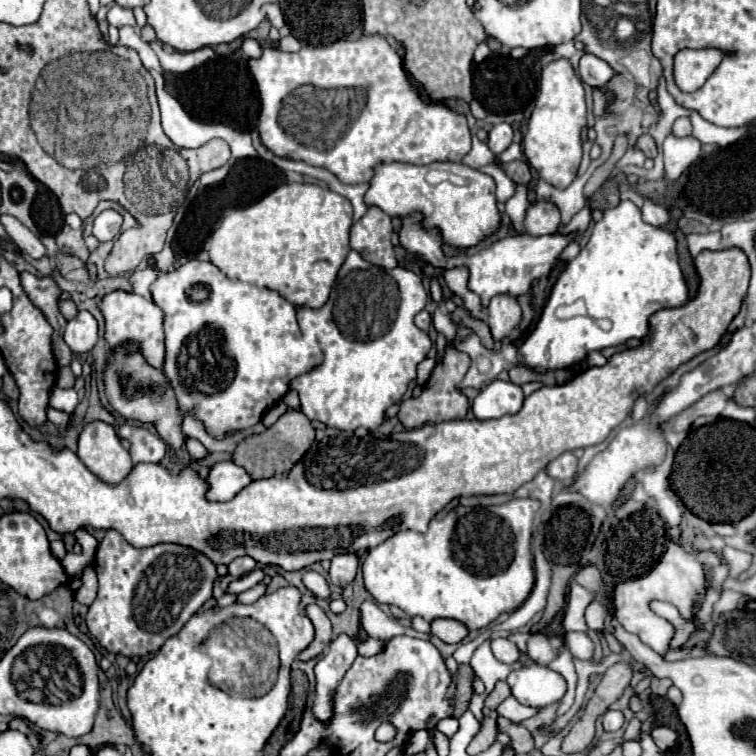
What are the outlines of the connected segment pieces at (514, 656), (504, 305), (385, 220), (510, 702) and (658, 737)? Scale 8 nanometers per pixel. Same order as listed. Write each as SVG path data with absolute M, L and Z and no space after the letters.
M493 639L491 641L491 649L493 649L493 655L501 661L501 663L507 663L507 665L513 665L521 659L521 651L517 649L517 645L513 645L509 639Z
M495 295L487 307L493 339L501 341L521 323L521 307L513 295Z
M369 207L367 213L351 227L351 249L359 251L373 265L393 269L397 267L397 257L391 235L391 217L379 207Z
M509 695L499 707L497 707L497 713L511 719L511 721L525 721L533 715L537 715L541 709L539 707L527 707L527 705L521 705L513 695Z
M653 727L651 737L653 737L653 741L657 743L657 747L661 751L667 751L669 747L673 747L673 743L677 739L677 733L673 729L669 729L669 727Z

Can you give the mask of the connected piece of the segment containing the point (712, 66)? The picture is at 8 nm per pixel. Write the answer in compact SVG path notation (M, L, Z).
M683 49L674 57L676 85L683 92L693 92L704 85L724 57L718 49Z

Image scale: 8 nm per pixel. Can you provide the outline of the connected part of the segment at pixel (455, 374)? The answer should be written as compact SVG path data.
M451 347L443 355L443 359L437 363L437 367L433 369L431 379L423 387L421 395L419 397L409 397L409 399L405 399L401 403L401 409L399 409L401 423L407 429L415 429L415 427L421 427L421 425L425 425L429 421L431 423L441 423L441 421L451 421L451 419L465 419L467 409L469 409L469 401L467 401L467 397L461 391L457 391L457 385L465 377L469 365L471 365L469 355L465 355L465 353L461 353L461 351Z

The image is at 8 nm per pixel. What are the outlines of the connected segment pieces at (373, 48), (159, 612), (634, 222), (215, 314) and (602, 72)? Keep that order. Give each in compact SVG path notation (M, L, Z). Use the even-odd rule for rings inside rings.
M363 35L355 41L341 39L341 41L335 41L331 45L323 45L323 47L305 45L297 53L285 53L285 51L279 51L275 47L267 47L267 49L263 49L263 55L259 59L249 59L249 69L251 69L251 75L257 83L257 91L259 91L259 99L261 99L259 135L261 135L263 145L267 149L271 149L277 157L299 159L299 161L305 161L309 165L325 167L341 183L349 183L349 185L369 183L369 175L373 175L373 167L377 167L377 163L391 163L397 159L401 159L403 163L417 163L417 165L429 165L433 161L461 161L471 149L471 131L467 127L465 115L455 113L443 101L431 101L429 97L425 97L421 87L405 71L403 59L399 57L399 53L387 43L387 39L383 35Z
M107 531L97 547L93 567L99 577L99 591L93 605L87 611L85 623L89 633L109 651L125 657L143 657L161 649L165 639L181 631L181 627L195 615L203 603L211 597L213 583L219 577L211 559L191 547L159 543L153 547L137 549L129 545L121 533Z
M621 201L617 207L603 211L603 219L591 227L591 237L579 255L569 261L559 275L533 333L519 345L519 363L531 371L545 373L571 367L591 351L623 345L629 339L643 339L649 333L649 317L665 307L687 303L689 289L679 265L677 239L673 233L653 227L641 219L641 209L631 201Z
M199 259L187 261L185 265L169 271L169 273L161 273L155 283L151 285L151 295L153 301L161 307L163 311L163 331L165 331L165 373L169 375L177 401L181 403L181 411L183 413L193 413L197 419L201 419L205 423L205 429L215 435L215 437L223 437L227 431L237 431L237 429L247 429L253 427L255 423L261 421L263 413L273 407L277 401L283 399L283 395L289 391L289 381L295 379L297 375L303 375L305 371L311 371L313 367L317 367L317 363L321 363L321 351L319 345L307 345L303 341L301 329L297 325L297 309L295 305L291 305L285 297L281 297L277 291L265 289L265 287L255 287L249 283L239 283L239 281L231 281L229 277L225 277L221 271L217 271L217 267L213 267L213 263L205 263Z
M583 55L579 63L579 75L581 75L581 81L591 89L603 89L611 81L615 71L603 59L595 55Z

